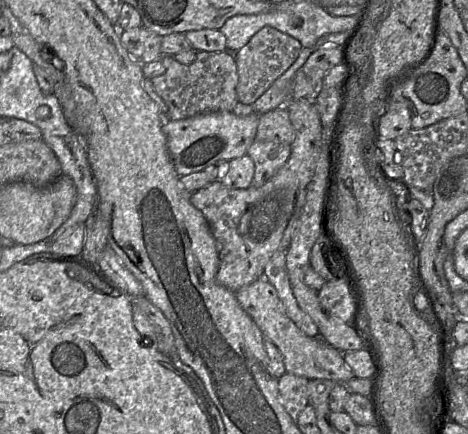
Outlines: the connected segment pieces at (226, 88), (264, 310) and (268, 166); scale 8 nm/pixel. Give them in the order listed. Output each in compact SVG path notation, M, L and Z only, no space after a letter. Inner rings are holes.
M197 51L196 59L190 65L181 64L168 55L163 55L160 60L166 71L151 81L154 90L168 107L164 118L177 121L202 113L232 112L239 102L236 94L238 70L235 59L228 52Z
M265 277L239 289L235 295L240 306L257 324L264 337L279 349L286 373L308 380L328 379L336 382L347 382L355 377L346 365L340 350L320 337L312 338L305 335L287 316L275 288Z
M255 139L246 154L255 166L252 186L264 185L287 162L290 154L291 145L289 144Z

